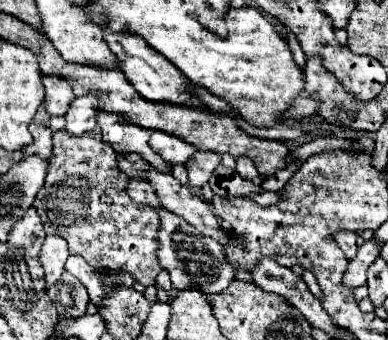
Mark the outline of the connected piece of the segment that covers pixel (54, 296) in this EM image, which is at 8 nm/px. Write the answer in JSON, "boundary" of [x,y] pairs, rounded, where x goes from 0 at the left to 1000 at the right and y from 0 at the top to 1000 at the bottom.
{"boundary":[[[175,797],[160,803],[155,826],[139,832],[139,844],[124,850],[124,874],[139,885],[139,897],[149,909],[149,926],[160,938],[170,926],[211,932],[222,921],[227,891],[232,891],[222,844]]]}

